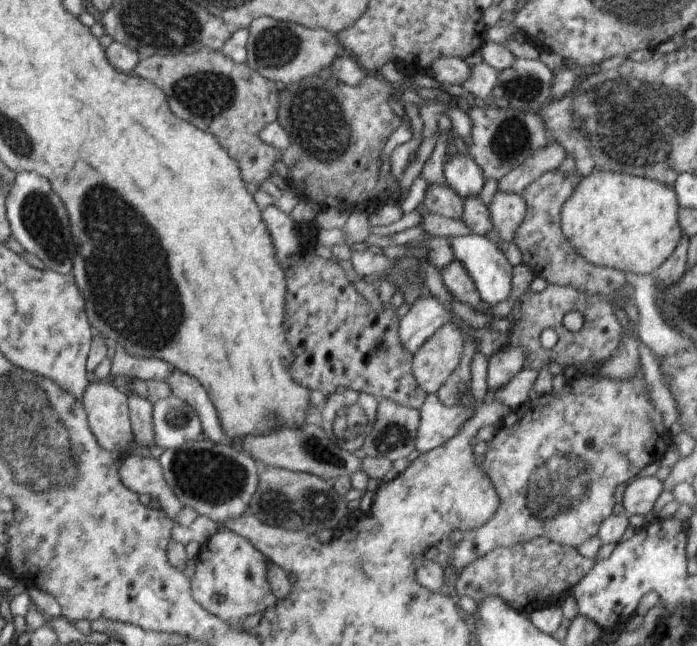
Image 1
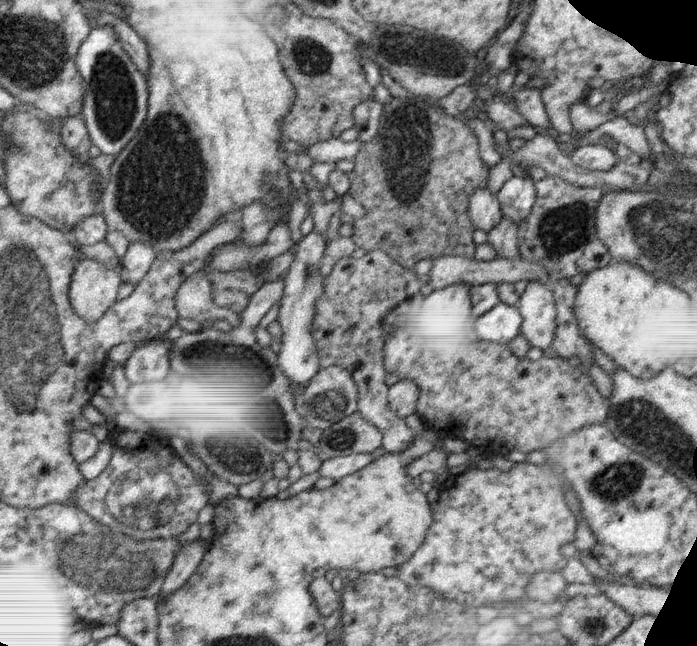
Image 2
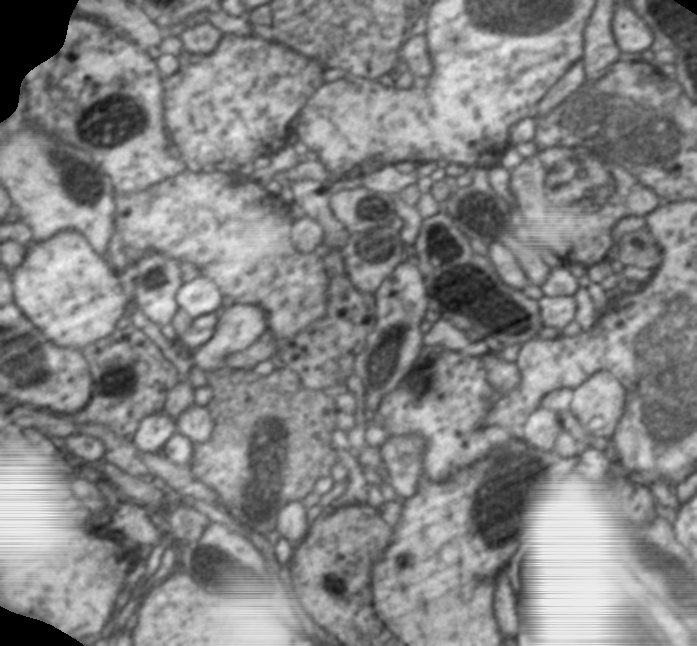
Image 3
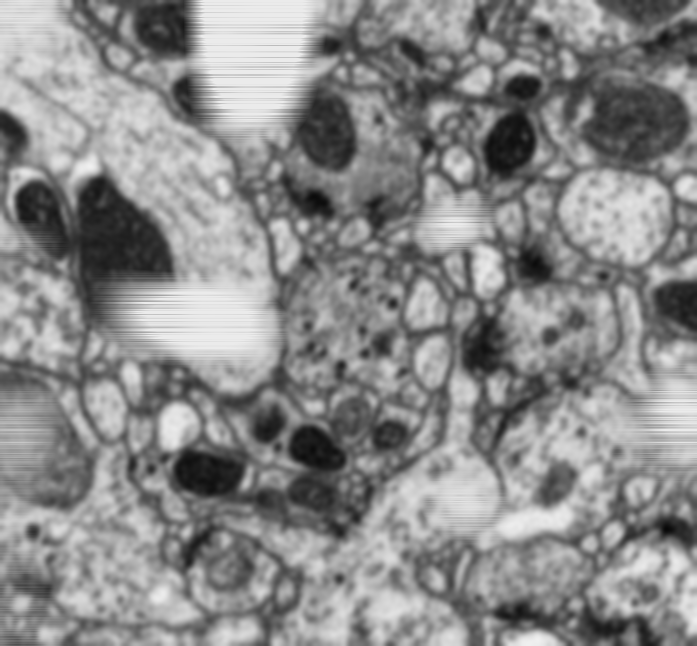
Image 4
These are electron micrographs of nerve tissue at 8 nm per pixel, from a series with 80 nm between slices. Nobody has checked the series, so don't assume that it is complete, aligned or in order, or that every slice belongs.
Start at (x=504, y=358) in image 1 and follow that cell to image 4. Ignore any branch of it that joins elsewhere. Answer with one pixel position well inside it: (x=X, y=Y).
(x=497, y=384)

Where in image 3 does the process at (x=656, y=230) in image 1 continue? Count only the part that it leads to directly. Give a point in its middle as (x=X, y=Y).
(x=71, y=293)

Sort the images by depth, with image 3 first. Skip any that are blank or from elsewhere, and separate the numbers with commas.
3, 2, 4, 1

